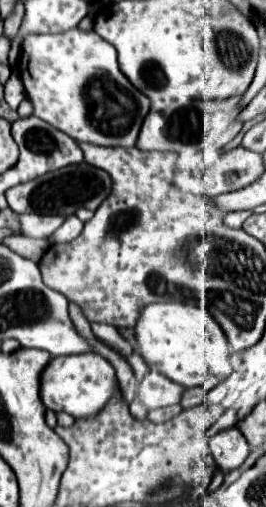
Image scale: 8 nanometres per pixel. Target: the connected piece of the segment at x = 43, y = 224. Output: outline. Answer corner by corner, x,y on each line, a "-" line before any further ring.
30,213
30,215
20,215
20,231
26,237
38,237
38,239
46,239
54,233
54,229
58,229
64,223
66,217
42,217
38,213

